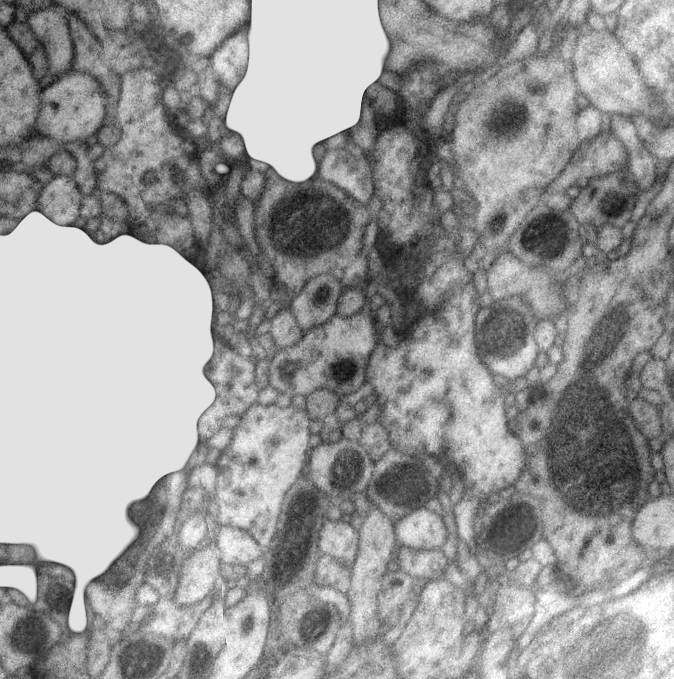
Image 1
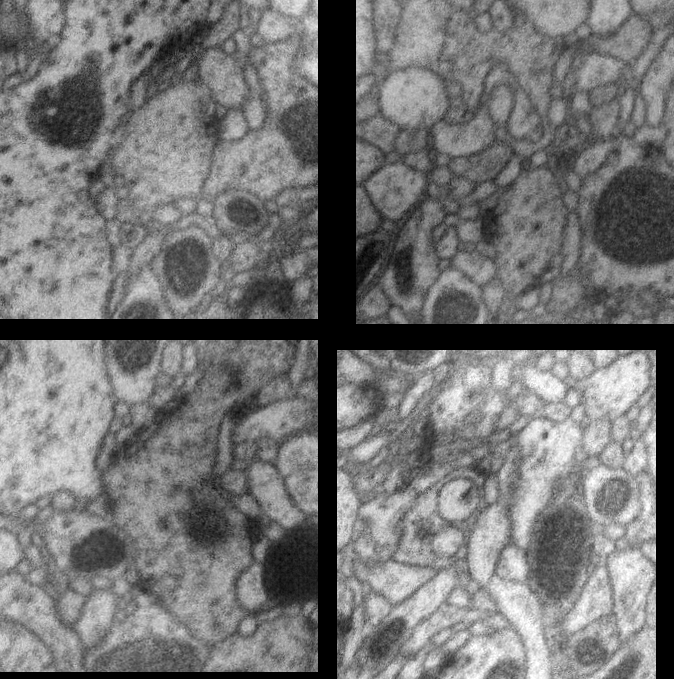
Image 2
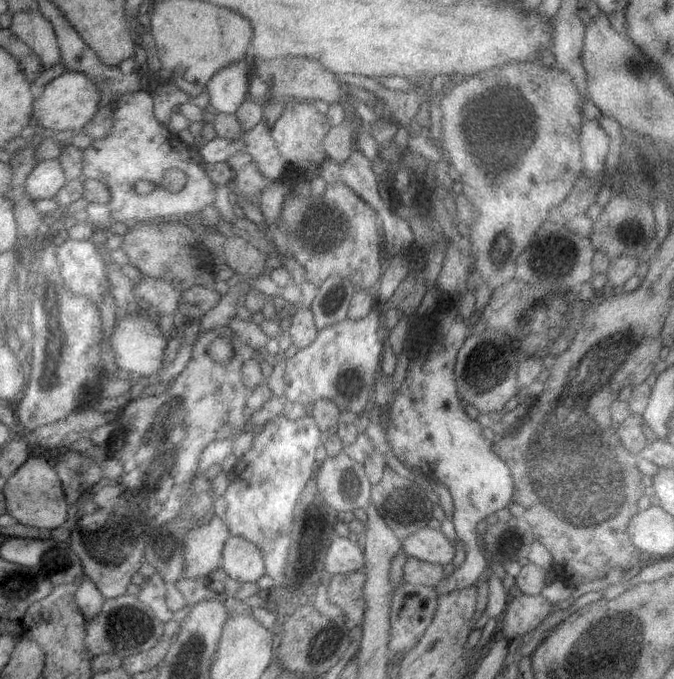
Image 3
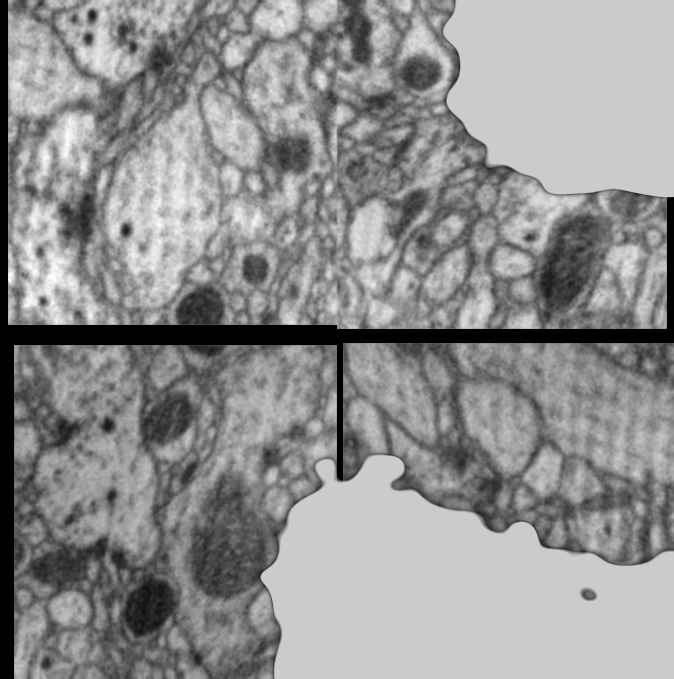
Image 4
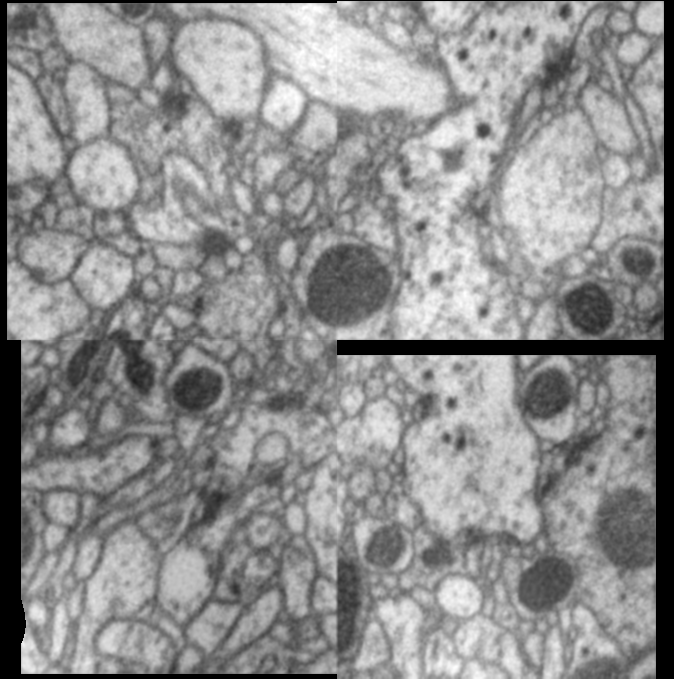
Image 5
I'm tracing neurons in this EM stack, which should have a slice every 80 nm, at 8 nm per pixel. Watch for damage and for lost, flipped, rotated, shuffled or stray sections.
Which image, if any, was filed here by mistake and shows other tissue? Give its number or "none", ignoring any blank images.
none

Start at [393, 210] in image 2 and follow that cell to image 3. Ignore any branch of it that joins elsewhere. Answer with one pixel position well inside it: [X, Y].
[47, 179]

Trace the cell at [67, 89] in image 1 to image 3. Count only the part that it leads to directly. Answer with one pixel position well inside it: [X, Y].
[67, 106]

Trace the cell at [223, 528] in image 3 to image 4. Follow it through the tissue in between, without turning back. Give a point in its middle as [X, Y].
[451, 272]

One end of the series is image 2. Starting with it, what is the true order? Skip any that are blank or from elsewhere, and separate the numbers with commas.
2, 5, 4, 1, 3

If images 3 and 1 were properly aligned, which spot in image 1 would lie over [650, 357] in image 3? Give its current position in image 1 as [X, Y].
[655, 325]

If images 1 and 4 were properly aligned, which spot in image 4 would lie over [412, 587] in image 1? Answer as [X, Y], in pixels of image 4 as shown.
[65, 666]

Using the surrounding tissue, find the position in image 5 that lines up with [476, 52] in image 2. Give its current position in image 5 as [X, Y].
[148, 129]

